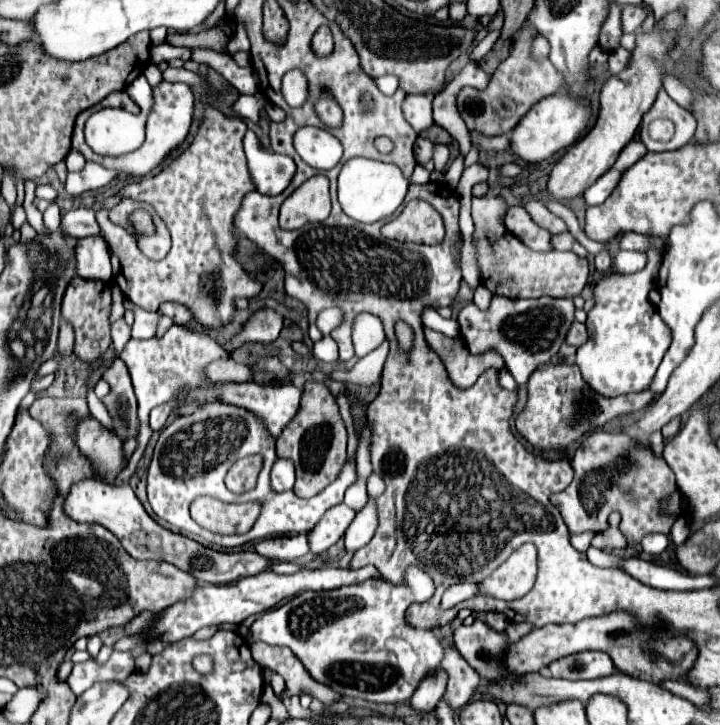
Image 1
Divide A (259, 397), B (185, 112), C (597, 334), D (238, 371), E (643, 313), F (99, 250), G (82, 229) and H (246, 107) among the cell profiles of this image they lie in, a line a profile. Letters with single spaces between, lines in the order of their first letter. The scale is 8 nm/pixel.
A
B
C E
D
F
G
H

